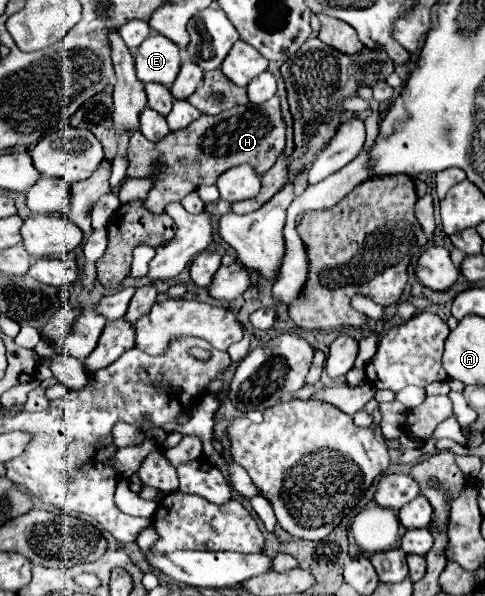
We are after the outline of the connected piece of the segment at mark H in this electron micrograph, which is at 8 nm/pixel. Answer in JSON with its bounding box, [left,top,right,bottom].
[128,96,286,212]

